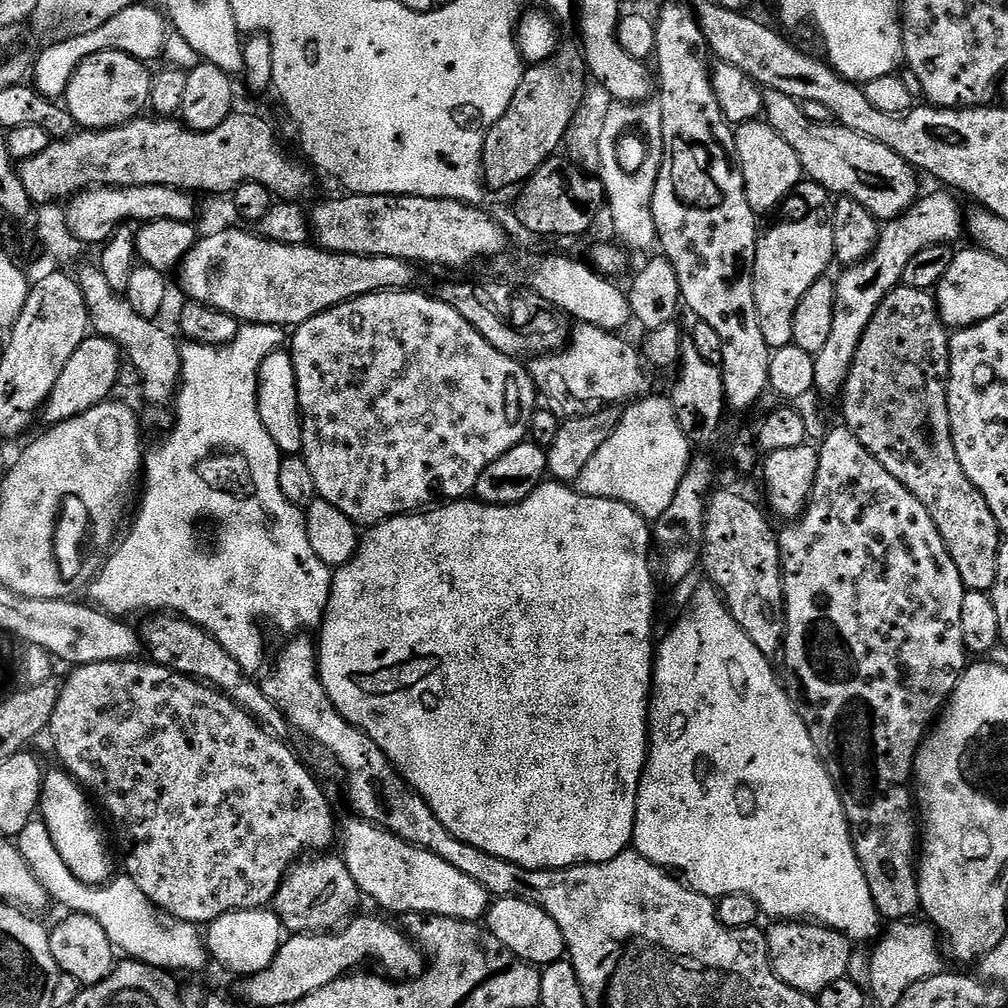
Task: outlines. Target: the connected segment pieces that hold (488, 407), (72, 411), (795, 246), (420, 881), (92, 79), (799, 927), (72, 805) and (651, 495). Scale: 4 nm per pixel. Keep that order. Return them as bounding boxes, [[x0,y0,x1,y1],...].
[[290,290,538,526],[42,335,122,425],[754,182,834,350],[342,819,490,923],[62,51,151,132],[767,920,854,994],[38,770,113,885],[574,394,694,522]]

